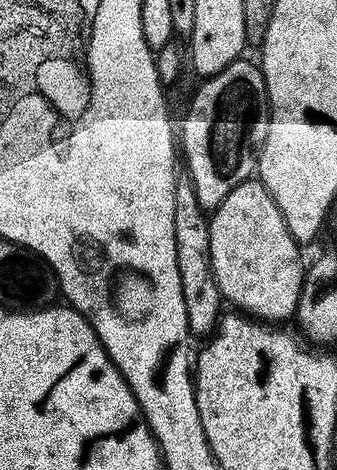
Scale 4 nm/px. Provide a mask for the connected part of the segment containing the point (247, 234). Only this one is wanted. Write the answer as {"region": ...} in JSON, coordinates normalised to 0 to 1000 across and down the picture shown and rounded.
{"region":[[[733,381],[685,404],[685,413],[629,449],[617,496],[629,583],[665,640],[682,640],[709,653],[700,657],[786,685],[840,685],[840,679],[864,677],[878,666],[905,581],[890,521],[858,496],[837,451],[772,381]]]}

